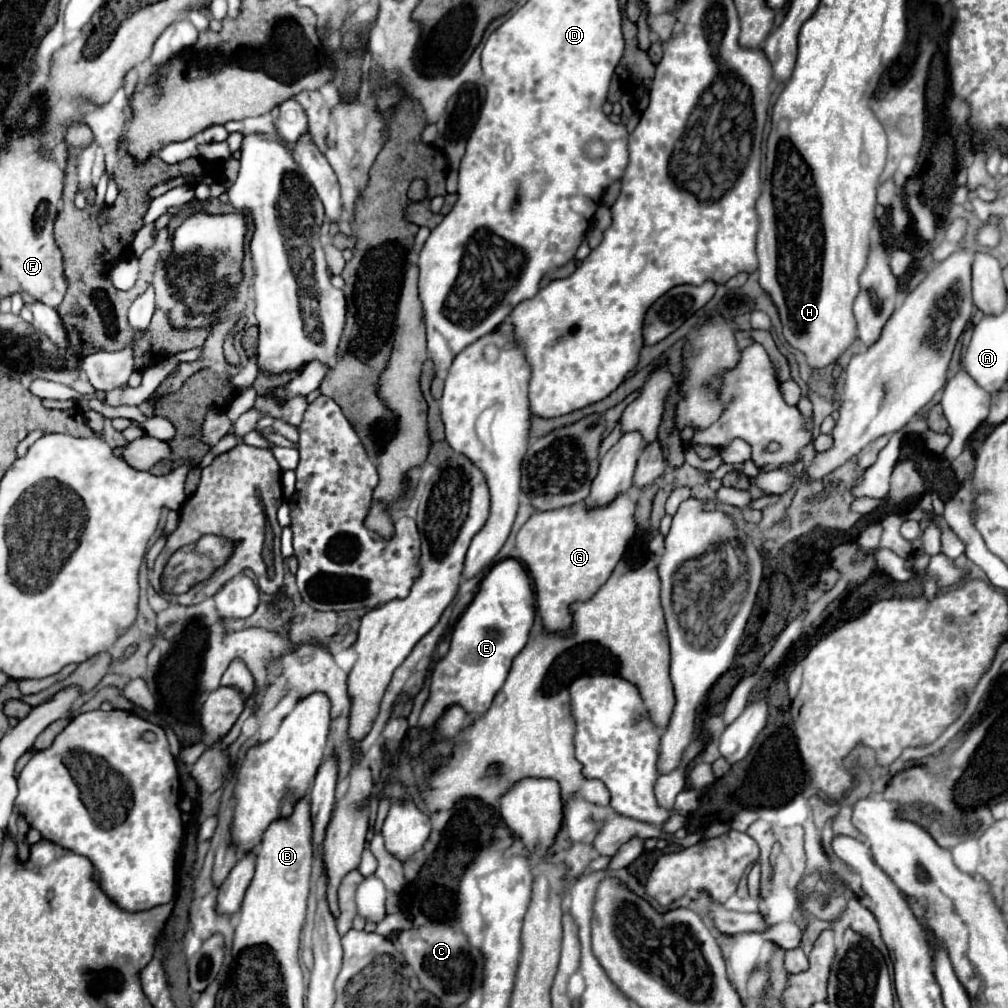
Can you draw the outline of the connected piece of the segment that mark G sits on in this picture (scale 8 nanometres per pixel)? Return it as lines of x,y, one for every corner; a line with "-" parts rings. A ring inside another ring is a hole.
621,494
605,508
587,510
583,504
573,504
559,510
535,512
523,524
517,534
517,552
525,566
529,564
537,612
549,634
567,634
571,630
571,602
585,602
607,582
635,534
633,512
635,502
627,494

